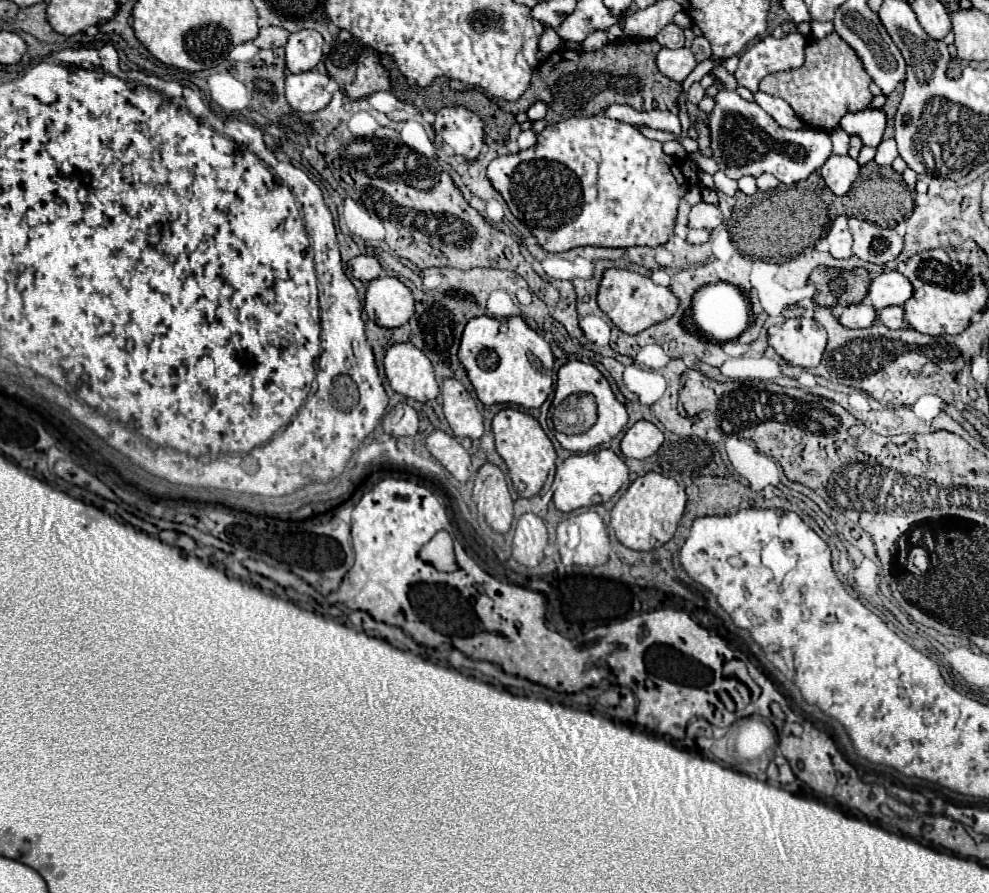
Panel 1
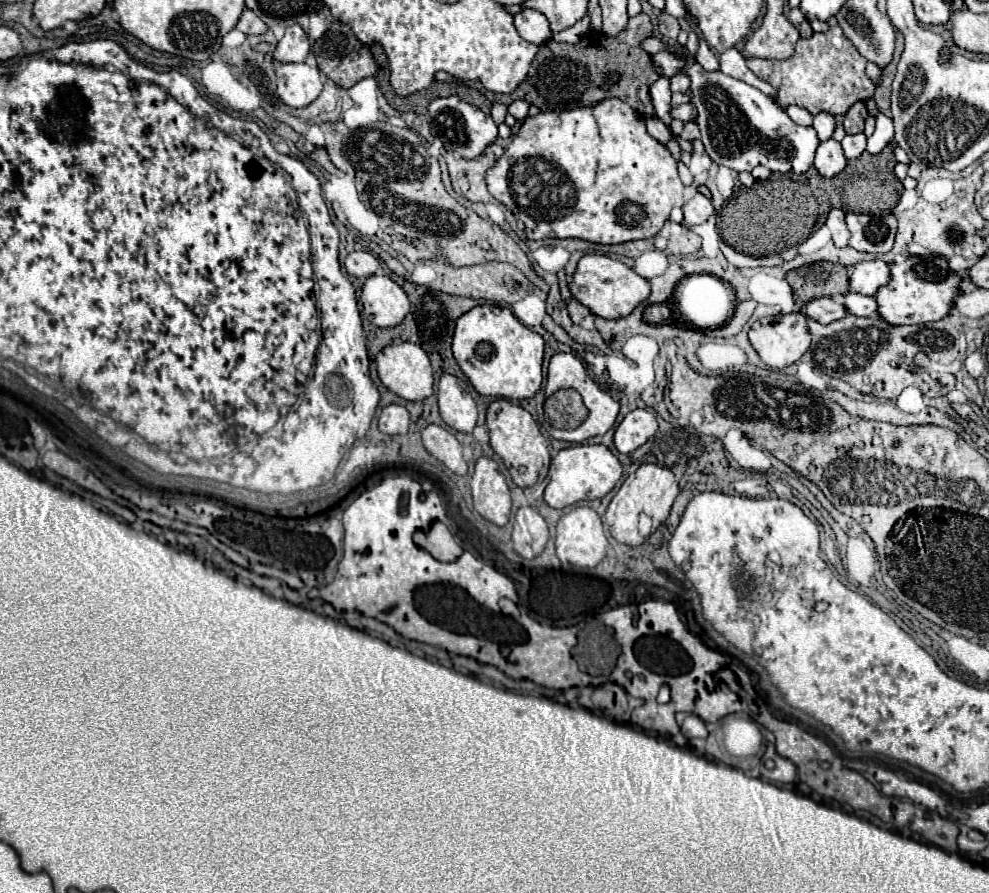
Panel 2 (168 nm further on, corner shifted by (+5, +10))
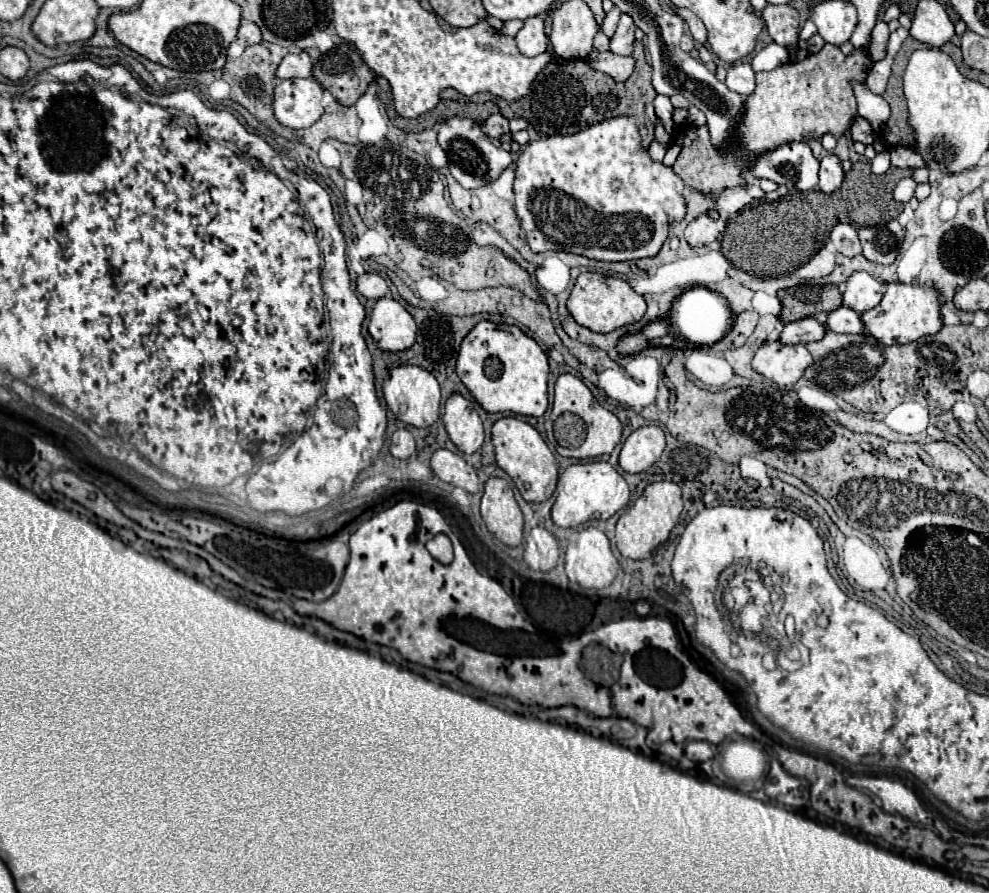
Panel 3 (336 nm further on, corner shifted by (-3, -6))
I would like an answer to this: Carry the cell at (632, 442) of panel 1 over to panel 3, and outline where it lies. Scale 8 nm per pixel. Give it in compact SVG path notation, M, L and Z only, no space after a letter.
M643 426L623 442L619 466L629 474L643 472L661 458L663 448L665 448L663 430L659 426Z

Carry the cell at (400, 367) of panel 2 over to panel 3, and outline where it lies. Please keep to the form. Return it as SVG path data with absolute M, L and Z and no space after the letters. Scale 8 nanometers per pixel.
M397 366L389 372L389 378L383 382L383 396L389 406L389 410L405 424L415 428L429 428L439 418L439 406L441 406L441 392L439 382L435 376L419 366Z

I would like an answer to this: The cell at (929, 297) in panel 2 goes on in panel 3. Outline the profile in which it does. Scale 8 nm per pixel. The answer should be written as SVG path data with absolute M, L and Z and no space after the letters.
M885 284L881 302L869 312L861 314L865 332L877 338L881 344L907 344L925 334L937 334L941 330L941 302L937 290L923 290L919 284Z

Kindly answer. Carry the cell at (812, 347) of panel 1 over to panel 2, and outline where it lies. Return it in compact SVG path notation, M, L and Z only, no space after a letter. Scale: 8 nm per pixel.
M795 312L795 314L777 314L777 316L759 318L753 322L753 326L749 330L749 340L751 340L753 348L759 352L761 360L769 368L775 368L775 370L787 368L809 350L811 336L809 336L809 328L807 328L807 316Z

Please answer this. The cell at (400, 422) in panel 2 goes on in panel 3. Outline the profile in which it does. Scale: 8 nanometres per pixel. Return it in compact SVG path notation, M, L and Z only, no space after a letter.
M401 428L391 436L391 454L399 460L407 460L415 452L415 440L409 430Z

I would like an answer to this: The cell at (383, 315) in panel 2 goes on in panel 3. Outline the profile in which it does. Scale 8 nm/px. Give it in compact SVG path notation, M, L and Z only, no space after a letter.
M391 296L379 298L371 312L369 334L383 352L401 352L413 346L417 324L405 306Z

